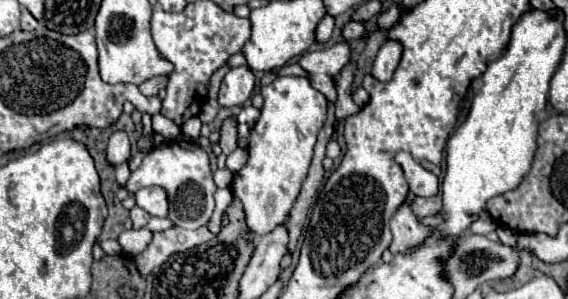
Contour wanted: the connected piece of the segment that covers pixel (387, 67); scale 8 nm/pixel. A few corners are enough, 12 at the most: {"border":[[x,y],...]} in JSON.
{"border":[[385,41],[371,75],[391,81],[403,53],[399,41]]}

